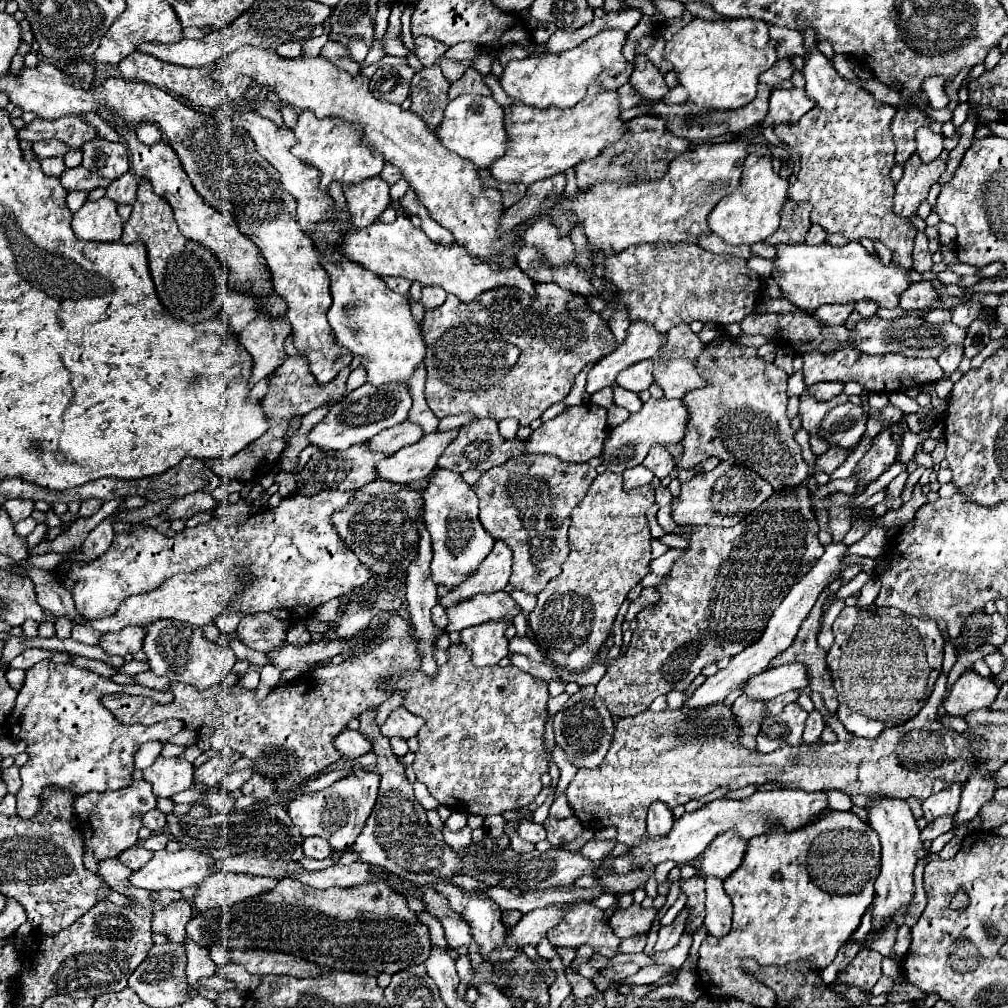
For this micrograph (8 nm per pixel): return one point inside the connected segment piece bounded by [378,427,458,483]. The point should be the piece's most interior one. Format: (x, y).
(415, 462)

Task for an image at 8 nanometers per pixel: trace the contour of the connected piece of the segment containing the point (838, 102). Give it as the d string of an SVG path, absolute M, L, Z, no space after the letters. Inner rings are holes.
M806 29L804 39L806 47L810 49L810 57L806 59L802 73L806 79L806 95L814 99L816 107L808 111L796 125L780 124L774 127L776 137L800 153L800 171L796 175L796 183L788 187L788 197L796 203L810 203L812 223L822 225L828 233L842 233L848 241L860 241L862 237L880 241L892 251L894 263L902 265L902 269L912 269L912 247L918 229L908 219L894 215L892 211L894 183L890 179L890 169L894 167L894 141L890 135L890 123L896 109L842 79L832 63L816 49L816 37L810 29Z

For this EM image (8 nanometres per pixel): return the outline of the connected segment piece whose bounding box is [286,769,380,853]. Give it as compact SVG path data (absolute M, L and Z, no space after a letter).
M356 769L352 775L332 783L330 787L310 793L310 795L300 795L292 799L286 805L286 811L292 819L292 823L300 829L302 837L322 837L330 843L330 847L338 853L350 851L358 833L362 831L366 817L370 815L376 795L378 795L378 785L380 785L380 775L364 769Z

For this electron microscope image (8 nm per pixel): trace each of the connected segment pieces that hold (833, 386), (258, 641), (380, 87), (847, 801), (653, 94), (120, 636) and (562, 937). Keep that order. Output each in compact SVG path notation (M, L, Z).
M832 381L832 383L818 383L818 385L810 385L808 393L812 397L816 397L818 401L830 401L832 397L840 395L844 389L842 381Z
M254 613L240 619L236 637L254 651L270 653L286 645L286 623L272 613Z
M408 65L380 67L370 79L370 91L376 99L400 105L408 97L412 75L414 71Z
M824 791L828 795L828 804L832 810L836 811L849 811L853 803L851 799L846 794L839 791Z
M636 55L634 73L632 73L632 85L648 101L662 99L670 91L670 87L664 81L664 73L660 73L644 55Z
M126 627L118 633L106 633L106 635L102 635L100 647L108 655L120 655L120 657L134 655L142 649L146 633L148 633L148 629L144 629L144 627Z
M574 903L558 927L552 927L546 935L554 947L580 947L588 943L596 953L604 957L618 955L620 939L614 935L604 911L592 903Z

